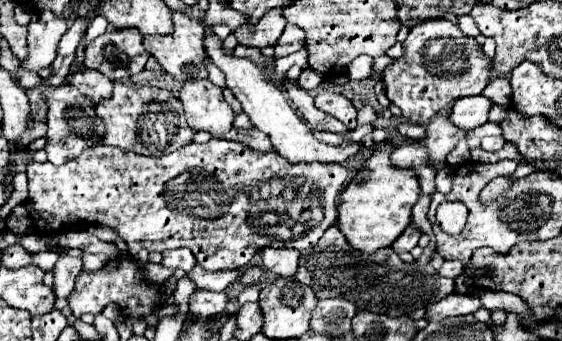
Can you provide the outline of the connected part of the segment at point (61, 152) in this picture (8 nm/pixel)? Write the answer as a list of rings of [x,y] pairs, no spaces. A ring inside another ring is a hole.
[[[19,69],[17,77],[19,77],[21,85],[37,87],[47,97],[47,103],[49,103],[49,109],[47,109],[49,131],[45,135],[47,137],[45,151],[47,151],[49,161],[53,165],[63,165],[69,159],[75,159],[81,151],[85,151],[89,147],[95,147],[95,145],[101,145],[103,131],[105,131],[103,119],[95,115],[95,107],[93,107],[93,103],[89,103],[89,99],[85,99],[85,95],[77,95],[77,89],[71,87],[71,85],[49,87],[49,83],[45,83],[43,77],[39,77],[37,73],[23,71],[23,69]]]

